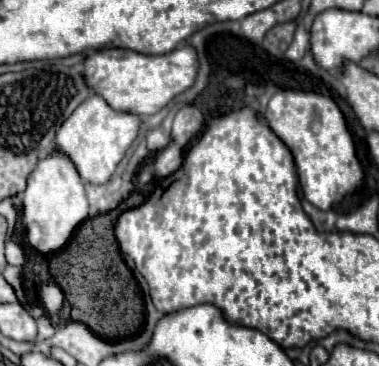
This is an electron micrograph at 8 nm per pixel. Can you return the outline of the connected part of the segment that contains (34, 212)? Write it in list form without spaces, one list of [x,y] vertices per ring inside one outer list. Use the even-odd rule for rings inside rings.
[[[50,152],[38,160],[36,170],[28,178],[28,188],[24,192],[24,212],[22,224],[26,228],[26,242],[38,254],[48,256],[68,244],[76,226],[88,218],[88,200],[84,184],[74,168],[74,164],[60,152]]]

